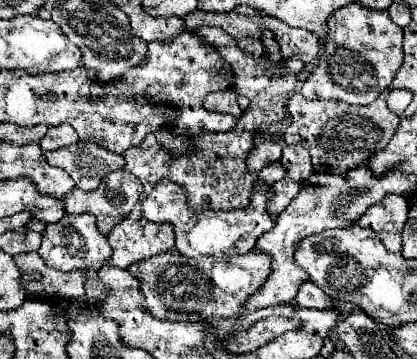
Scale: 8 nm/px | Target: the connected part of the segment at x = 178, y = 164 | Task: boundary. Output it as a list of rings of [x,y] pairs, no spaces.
[[[201,26],[197,32],[203,40],[209,40],[217,48],[217,52],[233,66],[235,72],[235,92],[239,96],[247,96],[249,108],[243,112],[239,118],[239,124],[231,132],[223,134],[201,134],[191,138],[193,152],[191,154],[181,154],[181,156],[171,156],[171,152],[157,140],[157,136],[151,132],[145,136],[145,140],[129,148],[123,158],[125,166],[129,172],[133,172],[141,183],[144,191],[141,198],[149,194],[149,190],[161,180],[169,178],[177,184],[185,186],[185,194],[189,200],[189,206],[195,212],[207,212],[207,210],[231,210],[231,208],[243,208],[249,204],[249,196],[253,192],[253,184],[273,184],[285,176],[285,168],[279,162],[273,162],[265,166],[261,172],[249,172],[245,168],[245,160],[253,148],[253,138],[255,134],[263,132],[269,124],[283,122],[287,116],[287,106],[285,102],[293,96],[299,76],[287,68],[285,62],[273,62],[271,58],[261,58],[243,52],[237,42],[233,40],[231,34],[227,34],[223,28],[217,26]]]

